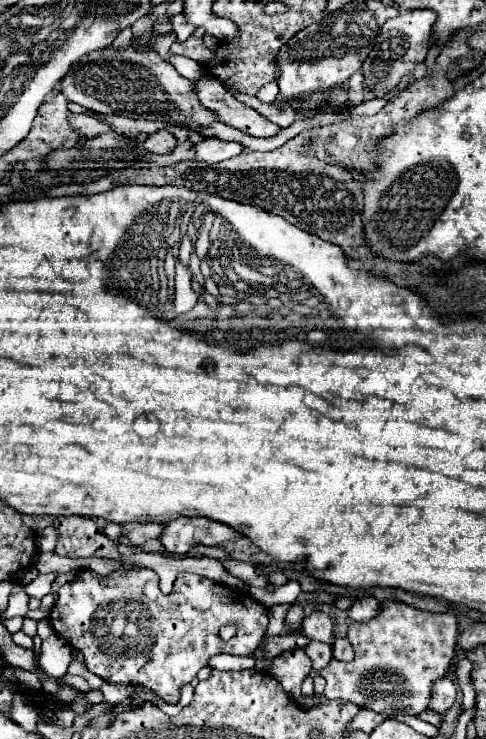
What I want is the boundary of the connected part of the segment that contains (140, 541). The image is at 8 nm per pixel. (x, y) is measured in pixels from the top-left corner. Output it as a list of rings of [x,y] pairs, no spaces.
[[[129,523],[123,525],[123,533],[133,545],[145,545],[151,539],[159,541],[163,527],[163,523]]]

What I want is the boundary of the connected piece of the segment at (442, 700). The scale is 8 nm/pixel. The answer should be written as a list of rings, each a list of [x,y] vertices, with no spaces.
[[[445,677],[433,685],[429,709],[441,713],[441,711],[447,711],[453,703],[455,703],[455,683]]]

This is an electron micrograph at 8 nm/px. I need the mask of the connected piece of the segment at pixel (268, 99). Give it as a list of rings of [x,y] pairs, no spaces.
[[[275,81],[265,84],[257,93],[257,98],[265,103],[271,104],[279,94],[279,88]]]

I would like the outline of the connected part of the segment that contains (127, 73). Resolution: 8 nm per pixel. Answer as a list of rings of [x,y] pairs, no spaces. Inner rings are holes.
[[[133,47],[95,51],[77,61],[73,69],[69,69],[69,73],[61,79],[61,91],[69,101],[103,115],[165,123],[173,121],[177,125],[189,125],[191,129],[209,127],[217,117],[197,105],[197,97],[193,97],[193,85],[193,81],[179,75],[175,67],[163,61],[157,53],[139,53]]]

